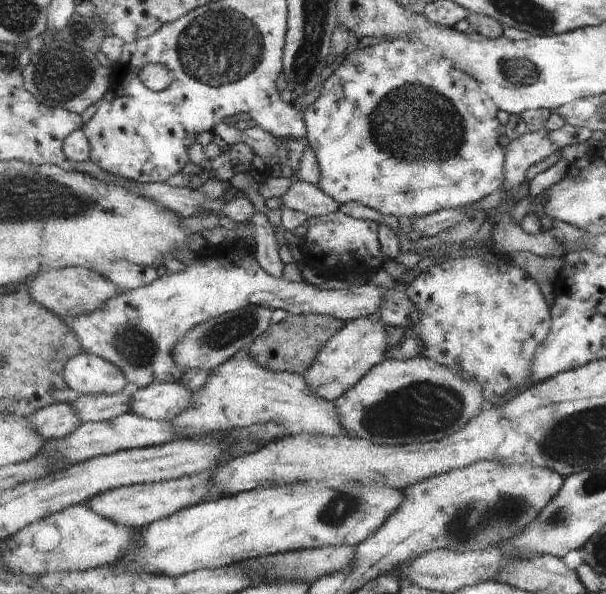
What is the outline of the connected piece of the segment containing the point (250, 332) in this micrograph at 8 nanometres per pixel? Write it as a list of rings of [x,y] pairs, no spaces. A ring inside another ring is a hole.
[[[248,305],[236,312],[212,317],[202,322],[194,329],[190,329],[186,338],[176,346],[174,360],[182,365],[183,369],[202,368],[212,370],[220,363],[226,362],[234,356],[236,351],[247,349],[268,328],[273,310],[268,307]]]

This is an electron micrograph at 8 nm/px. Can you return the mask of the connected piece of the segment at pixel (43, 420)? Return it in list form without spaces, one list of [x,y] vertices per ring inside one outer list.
[[[56,403],[38,409],[28,418],[32,428],[46,442],[66,437],[82,423],[75,408],[69,403]]]

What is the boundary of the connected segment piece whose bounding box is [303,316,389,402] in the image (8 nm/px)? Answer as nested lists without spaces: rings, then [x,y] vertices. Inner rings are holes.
[[[359,316],[353,321],[347,321],[326,341],[317,354],[316,361],[305,370],[305,385],[320,398],[336,402],[337,398],[352,389],[373,366],[380,365],[386,359],[388,333],[388,328],[381,320],[373,322],[369,317]]]

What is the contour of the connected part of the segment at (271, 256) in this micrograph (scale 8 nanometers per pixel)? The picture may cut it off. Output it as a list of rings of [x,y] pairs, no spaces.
[[[255,212],[251,218],[253,223],[251,233],[255,236],[256,251],[254,253],[255,259],[260,266],[267,270],[268,273],[282,272],[282,260],[278,256],[278,245],[276,238],[274,238],[274,229],[268,222],[266,214]]]

